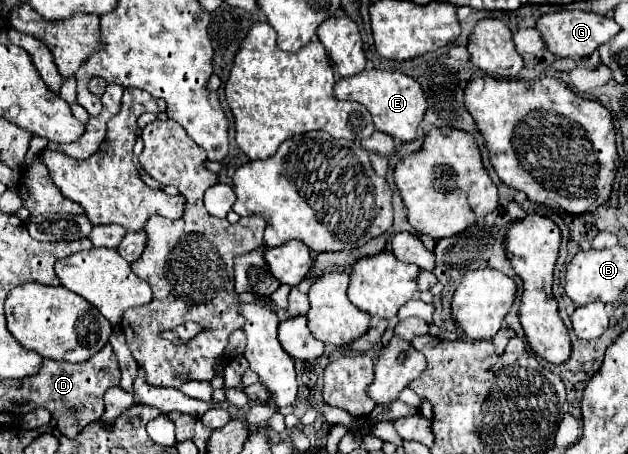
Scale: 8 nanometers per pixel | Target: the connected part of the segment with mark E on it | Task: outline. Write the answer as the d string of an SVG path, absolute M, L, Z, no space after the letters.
M363 70L357 76L343 78L335 84L335 98L339 100L355 100L373 116L375 128L401 140L401 142L413 142L417 140L417 128L425 118L427 110L427 96L423 94L423 88L417 80L401 74L401 72L387 72L387 70Z

